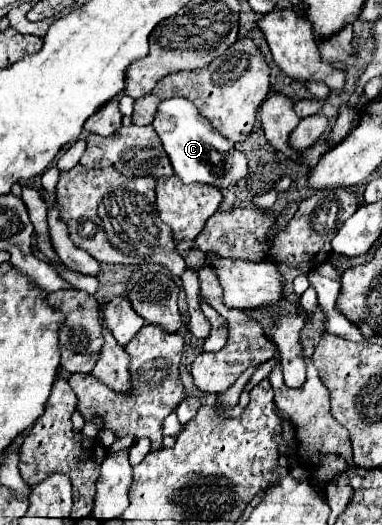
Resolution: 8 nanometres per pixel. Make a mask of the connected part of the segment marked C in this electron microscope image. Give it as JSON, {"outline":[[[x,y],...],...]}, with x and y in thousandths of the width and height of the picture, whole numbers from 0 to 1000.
{"outline":[[[450,185],[429,189],[414,200],[414,215],[398,230],[429,288],[445,299],[445,310],[476,349],[545,349],[571,360],[592,360],[597,352],[618,349],[623,341],[644,337],[649,307],[644,299],[613,284],[613,276],[586,265],[539,223],[524,219],[513,200],[487,185]]]}

